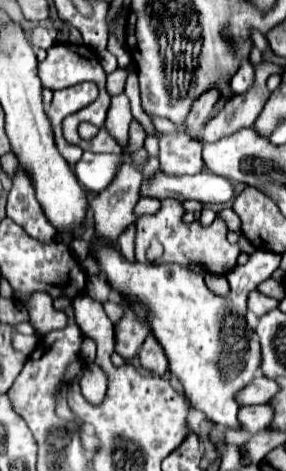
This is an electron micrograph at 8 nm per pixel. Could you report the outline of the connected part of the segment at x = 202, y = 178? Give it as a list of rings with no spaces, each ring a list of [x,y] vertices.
[[[157,171],[157,177],[151,177],[149,181],[141,183],[141,197],[155,197],[155,199],[173,197],[179,201],[195,199],[201,203],[215,205],[233,199],[233,185],[231,181],[211,171],[185,177],[169,177],[167,173]]]

